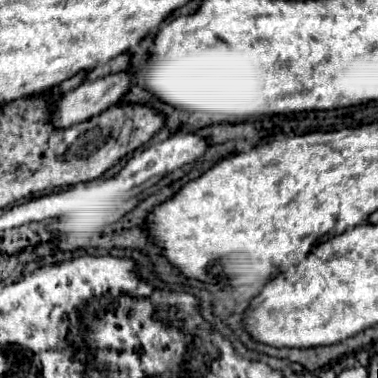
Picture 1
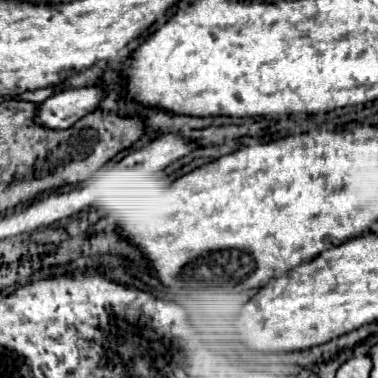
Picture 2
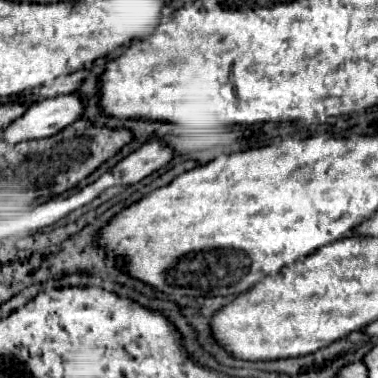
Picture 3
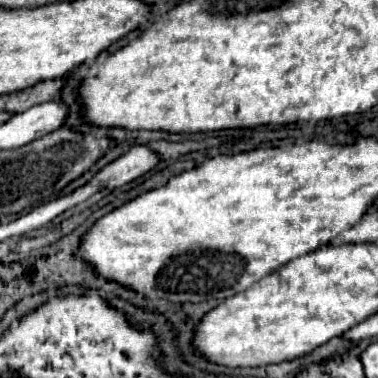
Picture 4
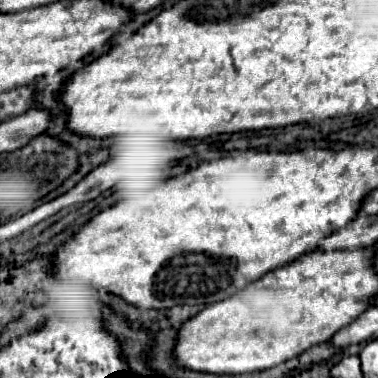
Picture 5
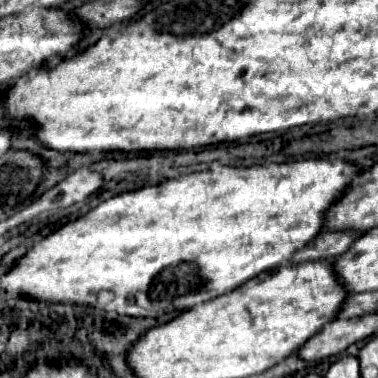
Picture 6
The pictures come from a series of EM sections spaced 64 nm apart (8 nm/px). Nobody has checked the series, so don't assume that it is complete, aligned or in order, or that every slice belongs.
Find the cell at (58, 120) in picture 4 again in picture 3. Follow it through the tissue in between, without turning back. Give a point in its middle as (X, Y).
(49, 117)

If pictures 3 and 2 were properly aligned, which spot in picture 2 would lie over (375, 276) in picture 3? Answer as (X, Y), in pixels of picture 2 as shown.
(377, 275)

